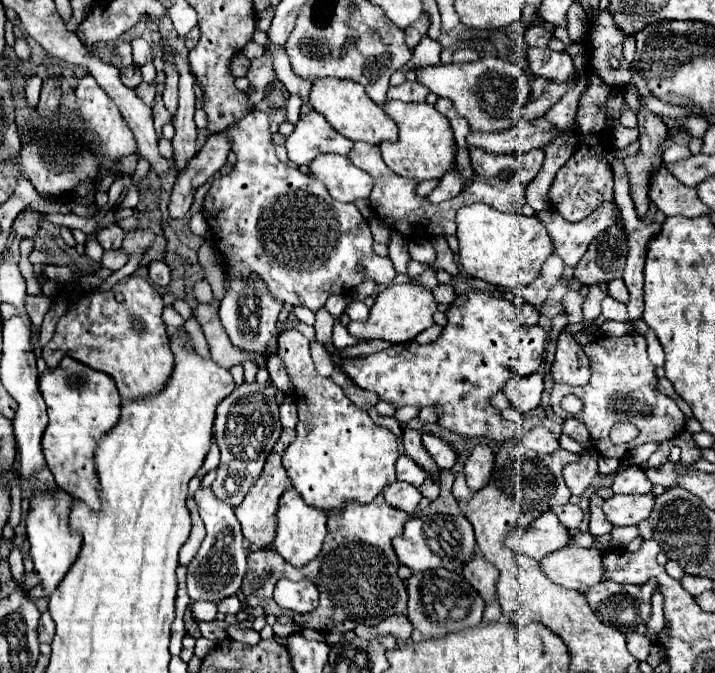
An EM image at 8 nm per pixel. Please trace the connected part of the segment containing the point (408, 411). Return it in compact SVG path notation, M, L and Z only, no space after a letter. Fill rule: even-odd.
M402 406L402 408L398 408L398 410L396 410L394 418L396 418L396 420L404 420L404 422L408 422L408 420L416 418L416 416L418 416L418 412L420 412L420 408L418 408L418 406Z

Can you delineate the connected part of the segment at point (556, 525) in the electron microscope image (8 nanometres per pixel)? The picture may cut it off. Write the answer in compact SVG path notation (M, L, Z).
M544 512L532 522L528 532L524 532L522 536L514 532L508 538L508 546L524 556L542 560L544 556L548 556L548 552L556 552L558 548L568 546L570 540L572 532L568 532L564 524L560 524L558 516L554 512Z

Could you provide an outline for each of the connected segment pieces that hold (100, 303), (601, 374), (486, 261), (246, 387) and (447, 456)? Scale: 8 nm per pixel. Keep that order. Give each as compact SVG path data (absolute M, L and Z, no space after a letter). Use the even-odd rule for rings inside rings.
M131 276L108 292L60 288L60 296L68 304L68 310L60 316L52 340L44 346L44 360L50 370L58 368L64 356L76 358L86 366L112 376L122 400L150 396L164 388L174 366L174 356L162 322L162 296L147 279ZM116 292L124 294L122 304L116 302ZM138 324L142 330L138 330Z
M638 332L620 336L620 338L610 338L610 336L600 336L594 342L584 346L586 356L590 358L590 370L592 378L590 384L584 388L568 388L568 384L554 384L550 392L550 406L552 410L560 416L560 400L566 394L574 394L584 402L584 410L576 414L578 420L582 420L592 436L594 448L606 456L606 458L618 458L622 460L628 450L646 444L646 442L666 442L676 438L684 430L684 414L676 406L676 402L668 396L664 396L658 390L658 378L654 372L654 364L648 358L646 352L646 338ZM618 422L632 422L640 434L634 442L614 446L610 442L610 430Z
M470 204L458 210L456 224L460 264L470 276L486 280L498 288L512 290L518 286L528 286L540 274L544 260L554 252L552 238L538 216L504 214L486 204Z
M258 382L242 384L238 386L230 396L226 396L216 410L216 422L214 422L214 438L220 446L220 464L216 470L216 480L212 482L212 492L228 502L230 506L238 506L252 484L262 474L264 462L280 438L282 424L278 416L278 404L276 404L276 390L272 384L260 386Z
M426 432L426 434L422 436L422 442L424 442L426 450L432 454L434 462L436 462L442 470L450 470L450 468L458 462L458 456L460 456L460 454L456 452L456 448L454 448L448 440L444 440L444 438L436 436L436 434Z

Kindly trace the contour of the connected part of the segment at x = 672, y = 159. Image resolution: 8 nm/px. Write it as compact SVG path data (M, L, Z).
M674 144L674 146L670 146L670 148L664 150L662 160L664 160L664 164L676 164L676 162L680 162L680 160L686 160L688 156L692 156L692 152L690 152L686 146Z

